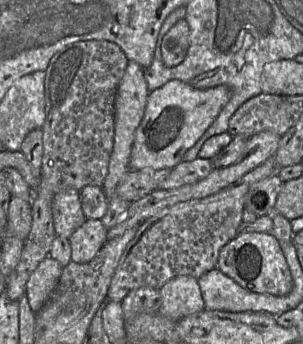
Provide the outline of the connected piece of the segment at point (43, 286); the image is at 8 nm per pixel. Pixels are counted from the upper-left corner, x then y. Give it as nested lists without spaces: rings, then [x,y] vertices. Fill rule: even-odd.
[[[46,256],[30,275],[25,294],[32,311],[37,314],[54,292],[62,274],[61,264]]]

